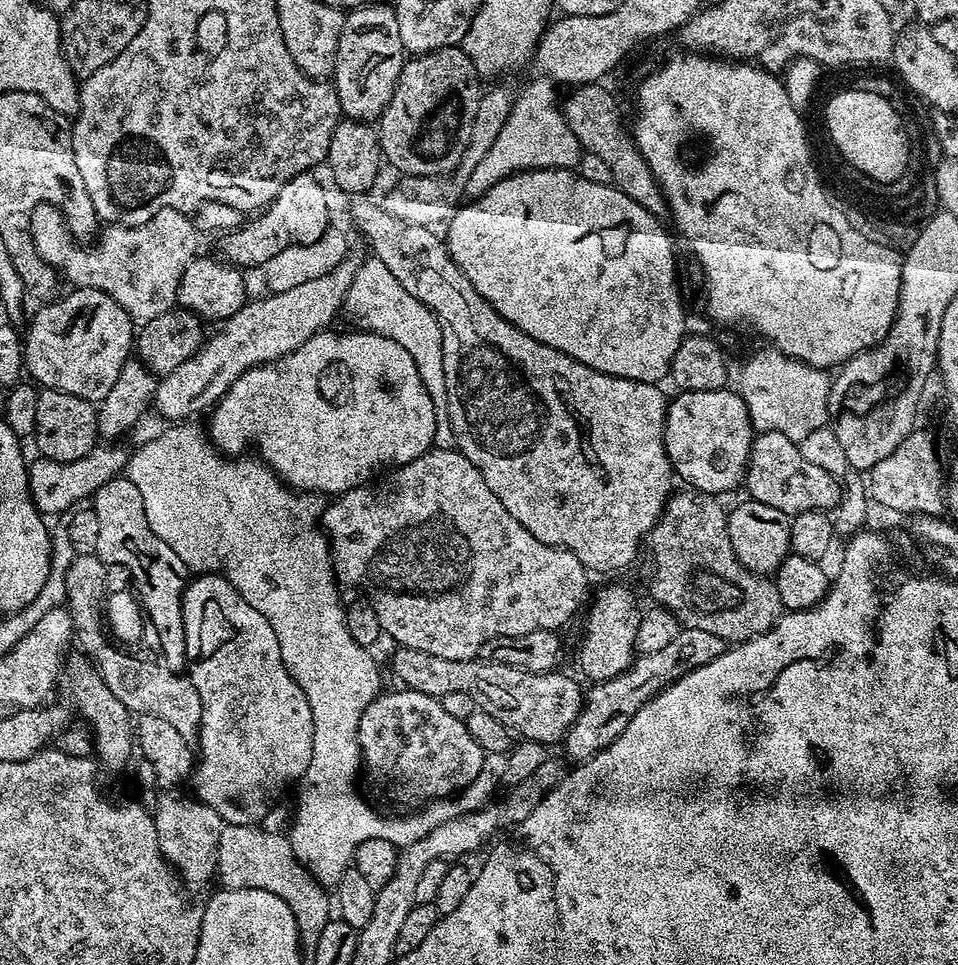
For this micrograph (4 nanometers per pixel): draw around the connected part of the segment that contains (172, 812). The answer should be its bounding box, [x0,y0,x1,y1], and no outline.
[154,790,225,885]

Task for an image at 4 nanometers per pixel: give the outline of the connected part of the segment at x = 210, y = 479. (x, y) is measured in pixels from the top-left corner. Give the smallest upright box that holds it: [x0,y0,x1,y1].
[126,422,508,890]

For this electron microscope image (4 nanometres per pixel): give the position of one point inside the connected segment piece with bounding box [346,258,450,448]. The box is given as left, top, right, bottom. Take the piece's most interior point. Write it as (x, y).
(377, 302)

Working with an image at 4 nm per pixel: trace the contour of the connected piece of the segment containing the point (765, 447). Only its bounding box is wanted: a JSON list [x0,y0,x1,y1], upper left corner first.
[747,432,842,518]

